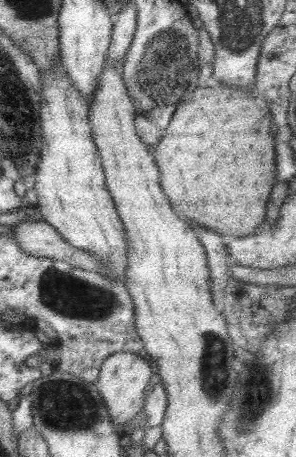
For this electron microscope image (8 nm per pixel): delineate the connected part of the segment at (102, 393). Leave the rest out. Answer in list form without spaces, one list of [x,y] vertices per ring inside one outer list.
[[[115,352],[101,362],[94,382],[96,391],[107,410],[107,417],[114,428],[120,430],[129,425],[133,418],[140,415],[144,404],[145,386],[154,371],[154,367],[142,353]]]

